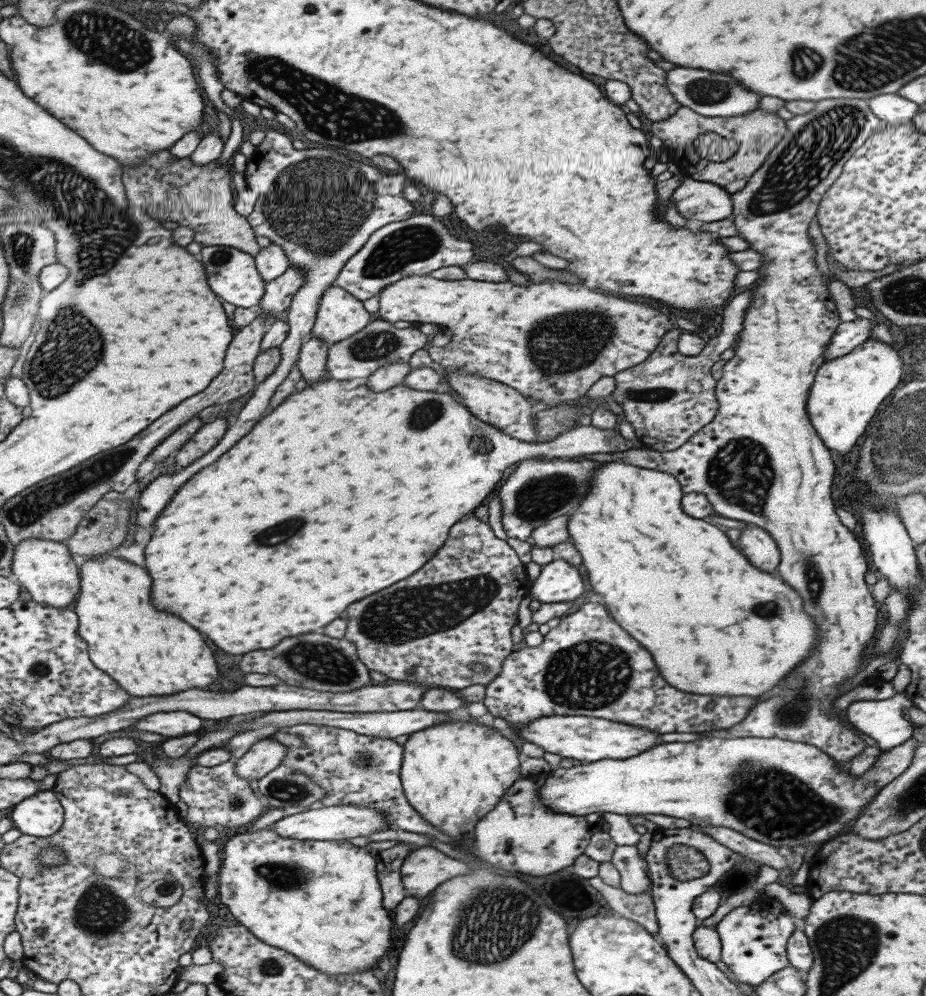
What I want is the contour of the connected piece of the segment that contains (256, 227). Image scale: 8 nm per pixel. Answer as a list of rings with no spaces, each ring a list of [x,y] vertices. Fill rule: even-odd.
[[[264,128],[264,130],[264,138],[261,143],[254,146],[255,149],[250,159],[246,160],[243,172],[247,188],[258,192],[253,210],[246,216],[246,219],[255,237],[265,237],[271,243],[279,245],[280,249],[285,253],[288,263],[304,272],[304,283],[290,298],[290,305],[283,313],[283,317],[288,324],[288,331],[283,342],[278,346],[280,361],[277,363],[275,370],[263,382],[256,383],[252,395],[237,414],[236,421],[226,428],[223,437],[217,442],[215,448],[211,448],[204,456],[197,458],[193,463],[182,468],[181,471],[176,471],[170,476],[159,476],[146,485],[141,491],[137,502],[137,511],[135,512],[137,527],[141,526],[143,528],[143,526],[151,524],[157,518],[157,514],[165,508],[169,496],[173,494],[173,490],[177,486],[180,487],[189,479],[189,476],[199,472],[203,466],[217,460],[217,456],[221,456],[227,448],[231,448],[241,436],[245,436],[251,430],[251,426],[261,418],[263,411],[269,408],[268,404],[275,388],[283,382],[287,373],[294,367],[295,361],[298,359],[301,343],[311,332],[320,296],[323,291],[333,284],[334,278],[338,275],[346,260],[353,256],[360,246],[363,246],[367,237],[371,236],[375,230],[379,230],[384,224],[411,217],[411,203],[403,198],[402,193],[403,187],[408,181],[405,174],[392,173],[387,176],[387,172],[383,169],[365,165],[335,151],[321,150],[321,148],[296,150],[291,146],[292,140],[287,136],[275,132],[273,129]]]

